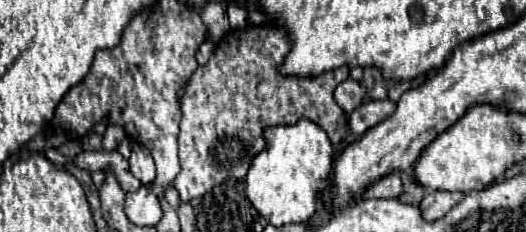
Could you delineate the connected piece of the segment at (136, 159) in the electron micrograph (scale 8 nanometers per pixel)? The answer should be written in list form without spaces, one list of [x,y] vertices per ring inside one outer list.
[[[133,144],[131,156],[129,156],[129,168],[135,178],[139,178],[145,186],[149,186],[155,180],[155,162],[151,152],[143,144]]]

